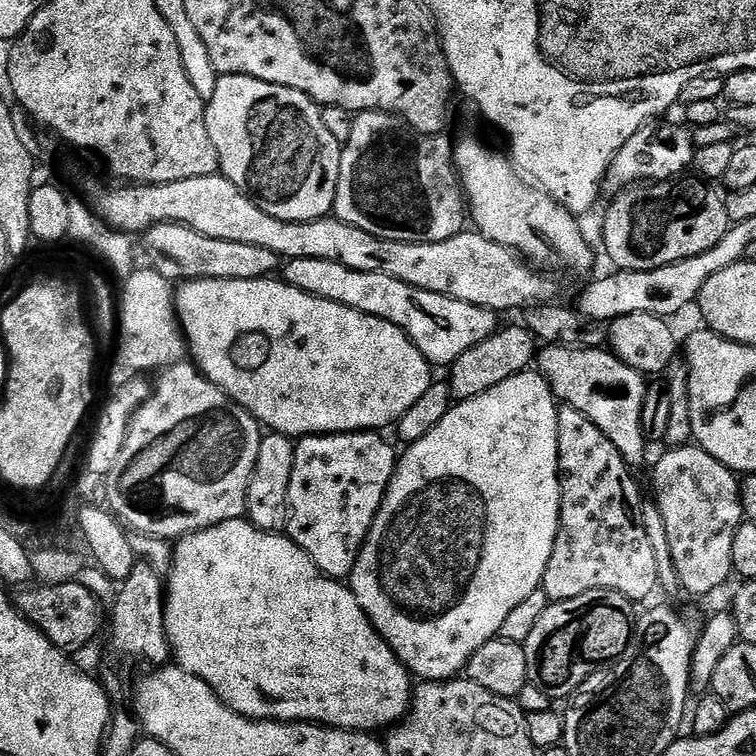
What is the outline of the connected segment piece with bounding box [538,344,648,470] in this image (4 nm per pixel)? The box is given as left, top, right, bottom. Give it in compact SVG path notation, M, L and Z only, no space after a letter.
M550 344L541 347L538 352L538 371L552 388L552 395L561 405L578 410L578 414L586 414L628 463L628 467L639 470L644 464L644 431L642 430L642 406L648 393L645 377L638 370L626 366L616 357L615 352L601 348L564 348L562 345Z

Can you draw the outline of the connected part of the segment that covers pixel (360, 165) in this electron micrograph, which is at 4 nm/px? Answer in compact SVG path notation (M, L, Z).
M361 112L352 121L352 129L350 130L350 142L346 142L342 146L340 153L340 173L338 174L338 186L336 187L336 203L334 205L335 219L346 222L347 224L353 224L358 230L366 230L366 234L374 234L374 238L382 238L383 240L389 240L390 242L410 242L411 244L433 244L434 242L446 242L446 238L454 238L460 232L465 231L466 228L466 197L464 195L464 189L460 187L460 177L456 174L456 165L454 163L454 144L450 139L447 140L447 135L441 134L438 136L422 136L418 132L413 132L407 124L404 123L401 117L390 112Z

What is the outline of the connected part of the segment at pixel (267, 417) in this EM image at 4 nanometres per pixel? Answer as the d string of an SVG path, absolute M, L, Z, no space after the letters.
M280 278L263 280L185 280L175 289L176 316L187 340L187 351L195 367L200 369L214 386L218 386L240 408L245 408L265 429L280 432L284 436L303 438L306 436L333 436L335 432L374 432L391 429L396 421L426 394L426 390L434 383L433 365L417 350L406 333L398 326L386 322L377 316L354 310L350 306L342 306L338 302L323 300L317 296L306 294L302 290L294 290L294 286L285 284Z

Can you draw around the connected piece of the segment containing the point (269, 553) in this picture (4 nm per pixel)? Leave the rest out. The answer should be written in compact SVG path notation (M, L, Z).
M247 519L227 520L210 526L201 532L182 536L175 541L172 554L172 571L166 577L166 595L164 598L164 633L168 639L171 659L175 667L202 678L210 690L230 710L242 714L251 720L279 720L281 722L303 722L305 724L327 724L329 728L350 728L353 732L369 734L387 730L393 724L399 724L408 714L412 705L414 680L408 667L394 654L394 650L381 638L378 630L366 618L358 598L354 598L347 583L333 580L325 572L314 566L311 558L292 540L291 536L278 532L264 532L249 524Z

